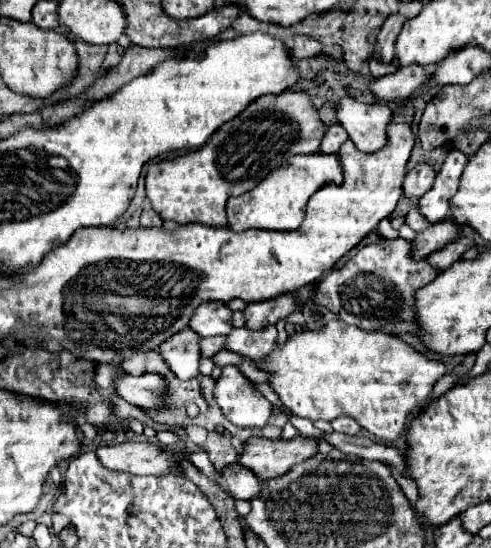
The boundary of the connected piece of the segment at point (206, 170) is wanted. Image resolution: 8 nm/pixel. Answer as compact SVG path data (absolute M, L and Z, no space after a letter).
M284 90L276 96L262 96L246 106L234 120L220 126L210 142L202 148L188 152L172 160L160 160L150 164L146 174L146 198L152 204L152 210L162 220L172 220L178 224L206 224L206 226L226 226L224 222L224 204L232 194L244 194L252 190L260 180L264 180L272 170L280 168L284 160L294 154L316 154L320 150L322 138L328 126L320 120L318 108L312 104L308 92Z

